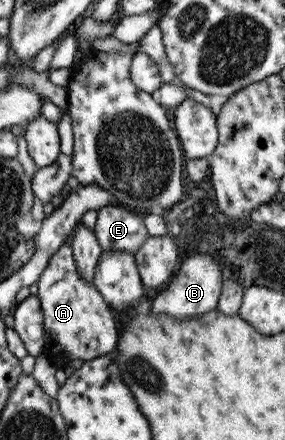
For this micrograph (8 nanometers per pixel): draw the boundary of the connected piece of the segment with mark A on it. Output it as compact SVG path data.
M67 243L52 253L36 283L43 318L43 350L48 357L63 353L61 356L66 356L68 362L73 359L92 360L114 349L118 336L116 317L94 285L78 274L72 249Z

